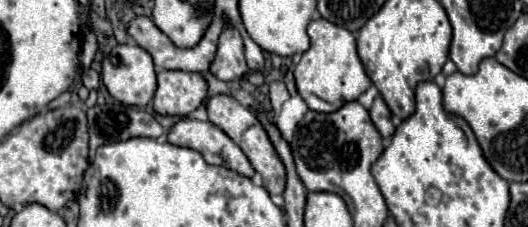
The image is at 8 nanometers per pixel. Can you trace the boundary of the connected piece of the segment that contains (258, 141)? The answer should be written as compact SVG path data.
M227 94L213 96L207 102L207 110L209 110L209 122L219 126L245 152L251 166L263 176L263 186L269 190L269 194L283 194L283 190L285 190L285 166L279 160L263 124L257 118L257 114Z

